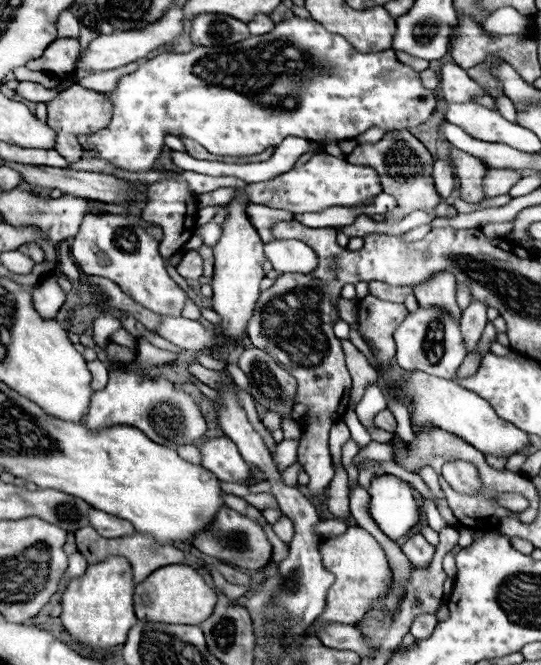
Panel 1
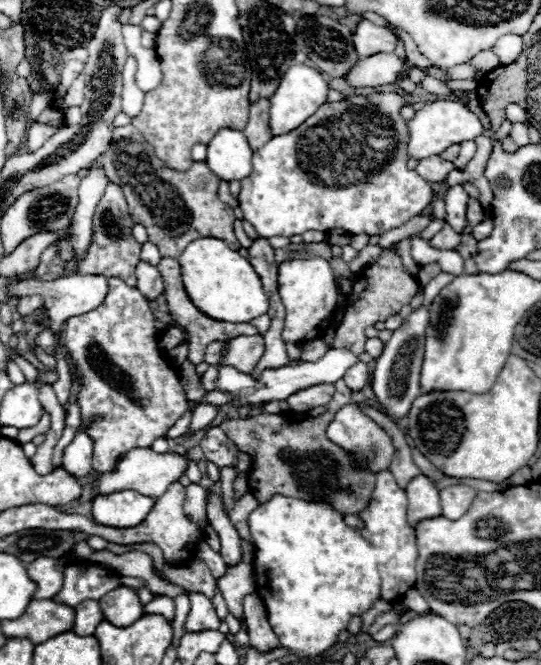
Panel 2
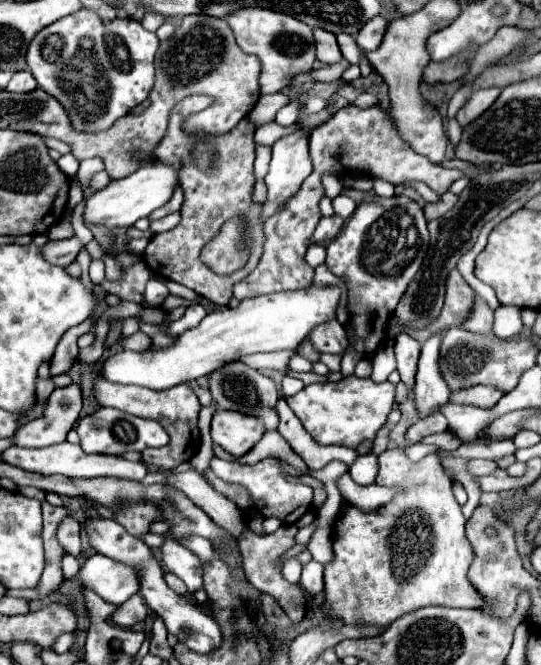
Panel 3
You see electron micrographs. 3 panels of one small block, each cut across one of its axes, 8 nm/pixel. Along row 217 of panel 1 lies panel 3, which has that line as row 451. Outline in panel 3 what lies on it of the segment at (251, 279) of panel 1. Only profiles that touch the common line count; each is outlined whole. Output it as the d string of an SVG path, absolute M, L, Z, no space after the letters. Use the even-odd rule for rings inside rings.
M216 410L212 418L212 440L220 444L234 458L246 454L262 436L266 428L256 420L256 416L248 416L236 410Z

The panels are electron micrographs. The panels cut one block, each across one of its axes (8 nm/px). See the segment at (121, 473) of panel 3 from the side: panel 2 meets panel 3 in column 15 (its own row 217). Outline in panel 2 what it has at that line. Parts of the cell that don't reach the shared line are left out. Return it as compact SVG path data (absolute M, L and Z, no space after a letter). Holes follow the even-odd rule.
M452 186L446 192L444 202L446 202L446 222L458 232L462 232L466 226L466 202L468 202L466 190L462 186Z

